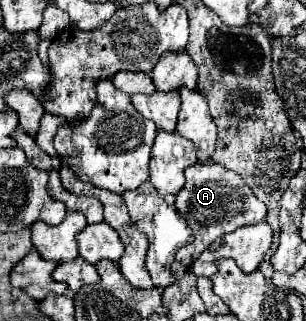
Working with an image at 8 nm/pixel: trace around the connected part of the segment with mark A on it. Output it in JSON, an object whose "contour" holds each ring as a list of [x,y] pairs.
{"contour":[[[197,163],[193,167],[187,167],[185,179],[187,179],[185,187],[177,193],[175,207],[181,213],[181,217],[187,221],[187,225],[191,227],[195,239],[193,243],[181,247],[175,255],[177,261],[183,265],[191,265],[217,237],[225,233],[233,233],[235,229],[243,225],[261,223],[267,215],[265,203],[261,203],[255,197],[255,193],[245,185],[245,181],[237,173],[217,163]]]}

